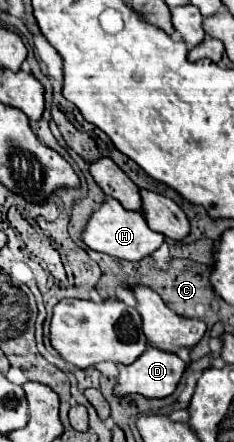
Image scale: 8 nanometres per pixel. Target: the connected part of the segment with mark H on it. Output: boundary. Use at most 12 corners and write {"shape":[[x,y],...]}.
{"shape":[[107,197],[91,215],[83,243],[141,261],[165,237],[139,211]]}

